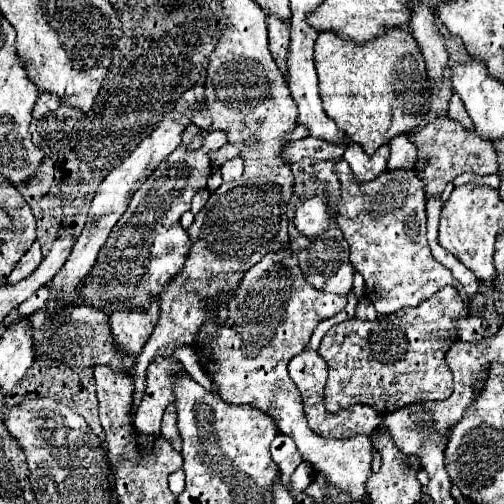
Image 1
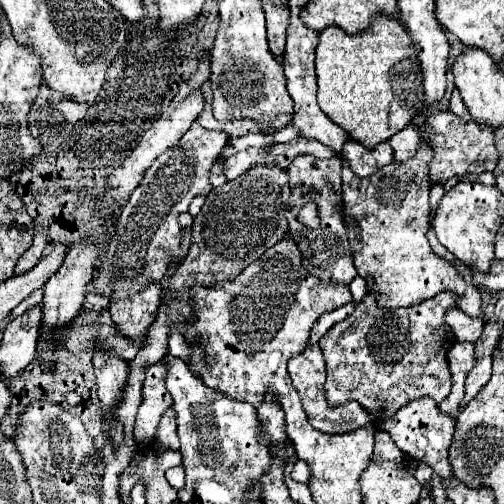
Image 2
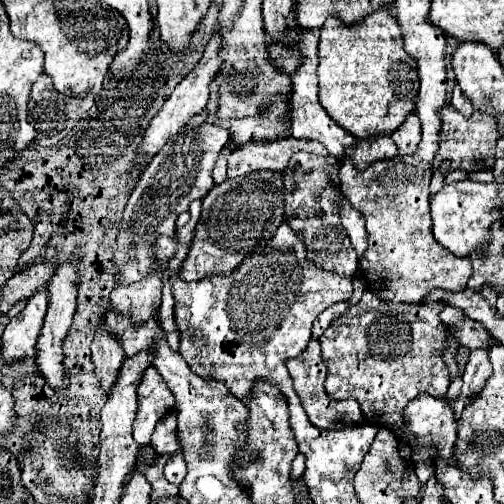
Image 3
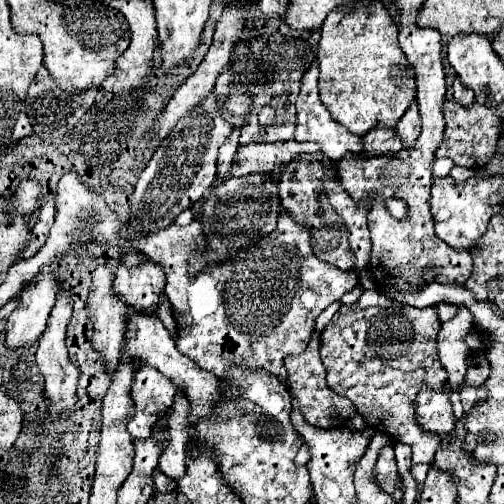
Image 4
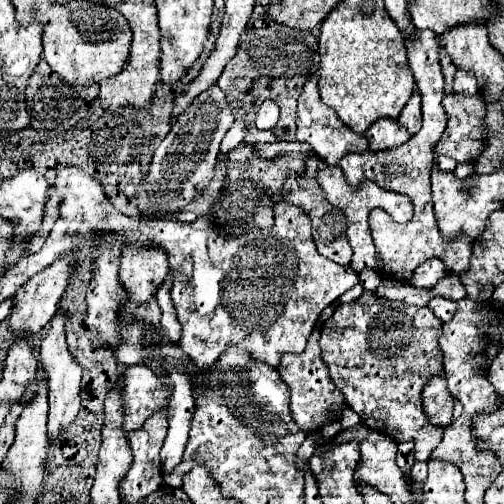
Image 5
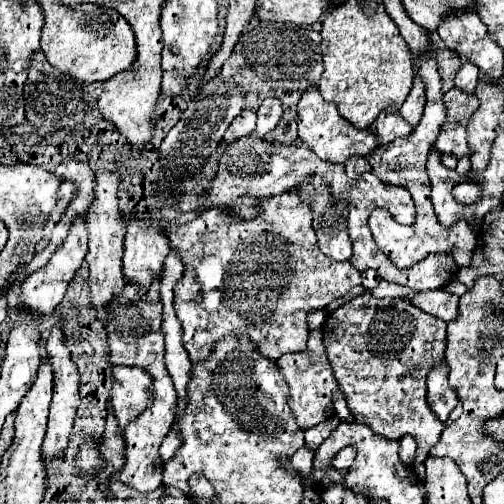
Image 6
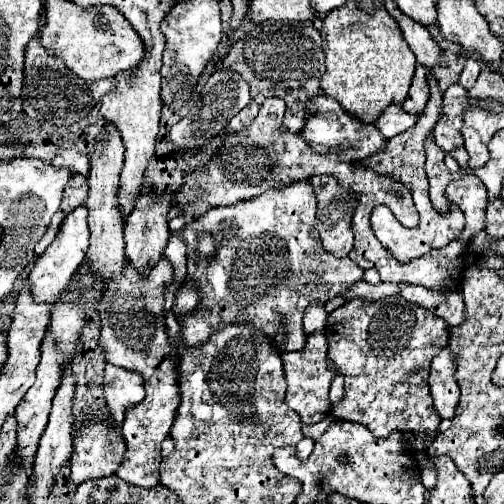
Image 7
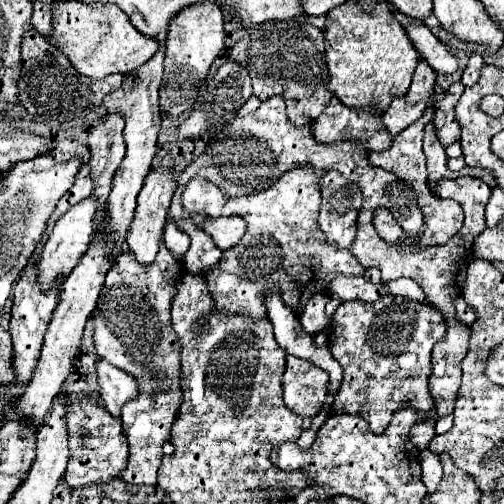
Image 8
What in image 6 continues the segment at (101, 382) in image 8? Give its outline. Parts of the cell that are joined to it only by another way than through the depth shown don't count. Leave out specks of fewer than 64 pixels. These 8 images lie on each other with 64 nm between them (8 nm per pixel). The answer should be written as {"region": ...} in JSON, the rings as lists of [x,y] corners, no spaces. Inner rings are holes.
{"region":[[[114,366],[112,376],[114,384],[110,390],[110,404],[118,424],[124,428],[152,402],[150,396],[152,378],[142,368],[124,366]]]}

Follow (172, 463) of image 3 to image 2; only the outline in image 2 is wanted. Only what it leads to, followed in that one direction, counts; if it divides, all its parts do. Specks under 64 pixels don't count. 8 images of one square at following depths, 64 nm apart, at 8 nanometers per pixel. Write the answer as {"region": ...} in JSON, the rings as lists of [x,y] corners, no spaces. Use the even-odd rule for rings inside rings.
{"region":[[[178,464],[178,466],[170,468],[170,470],[166,472],[166,478],[168,478],[170,486],[174,486],[176,490],[180,490],[180,488],[184,486],[184,466]]]}

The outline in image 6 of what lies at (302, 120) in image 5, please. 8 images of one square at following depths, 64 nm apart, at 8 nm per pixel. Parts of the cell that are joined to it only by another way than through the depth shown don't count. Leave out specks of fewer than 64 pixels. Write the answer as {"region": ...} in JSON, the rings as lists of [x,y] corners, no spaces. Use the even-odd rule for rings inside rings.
{"region":[[[310,88],[300,104],[298,104],[298,116],[300,116],[300,124],[298,124],[298,138],[310,146],[318,158],[334,162],[334,164],[344,164],[350,156],[368,156],[372,150],[376,150],[380,146],[380,140],[376,140],[378,136],[372,134],[370,130],[358,130],[354,124],[350,124],[346,118],[340,116],[338,108],[334,102],[324,102],[324,98],[320,96],[320,92],[316,88]]]}

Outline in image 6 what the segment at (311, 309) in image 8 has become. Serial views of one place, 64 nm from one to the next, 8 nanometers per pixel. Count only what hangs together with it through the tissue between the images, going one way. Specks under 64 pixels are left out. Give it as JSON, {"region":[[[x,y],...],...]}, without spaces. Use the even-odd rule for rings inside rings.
{"region":[[[312,310],[306,316],[306,322],[308,322],[310,330],[320,330],[324,326],[324,320],[326,320],[326,312],[324,310]]]}

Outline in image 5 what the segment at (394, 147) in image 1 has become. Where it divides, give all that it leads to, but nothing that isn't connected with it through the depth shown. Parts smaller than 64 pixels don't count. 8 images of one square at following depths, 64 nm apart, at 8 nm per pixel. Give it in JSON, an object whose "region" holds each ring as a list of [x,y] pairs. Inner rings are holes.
{"region":[[[414,90],[408,104],[402,108],[402,112],[398,116],[398,122],[410,134],[416,134],[420,130],[420,124],[422,124],[422,96],[420,96],[418,90]]]}

